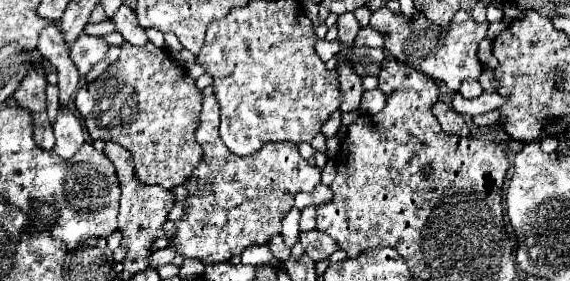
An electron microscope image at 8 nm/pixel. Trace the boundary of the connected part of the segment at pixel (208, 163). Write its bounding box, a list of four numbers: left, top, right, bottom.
[169,96,321,264]

